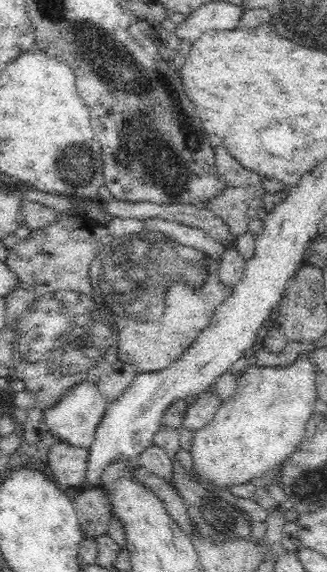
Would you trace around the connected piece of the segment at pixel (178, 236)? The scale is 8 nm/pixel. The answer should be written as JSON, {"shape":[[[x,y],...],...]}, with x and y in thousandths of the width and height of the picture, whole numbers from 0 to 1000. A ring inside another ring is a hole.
{"shape":[[[440,383],[431,390],[446,404],[489,404],[502,411],[514,411],[520,418],[535,418],[538,425],[569,432],[596,432],[624,442],[633,442],[648,455],[670,455],[685,442],[688,428],[654,421],[627,404],[599,397],[569,397],[554,390],[514,386],[505,383]]]}

